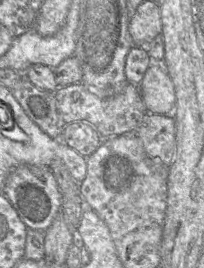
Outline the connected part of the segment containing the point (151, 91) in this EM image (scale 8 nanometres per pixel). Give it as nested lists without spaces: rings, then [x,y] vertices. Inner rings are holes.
[[[150,66],[146,71],[139,90],[148,112],[169,115],[176,107],[175,86],[167,70],[160,66]]]

